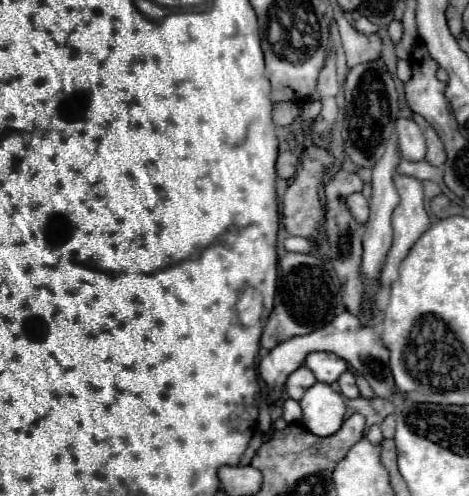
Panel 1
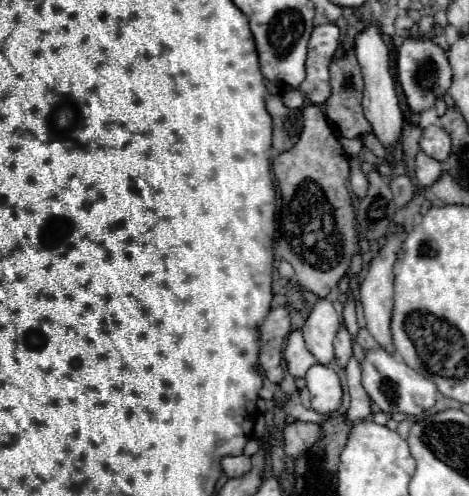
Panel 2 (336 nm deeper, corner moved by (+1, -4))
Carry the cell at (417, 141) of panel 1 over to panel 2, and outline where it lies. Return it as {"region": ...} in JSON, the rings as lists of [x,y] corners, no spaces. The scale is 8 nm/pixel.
{"region":[[[422,151],[416,155],[416,167],[414,167],[414,173],[416,173],[416,181],[418,185],[422,187],[430,187],[442,173],[442,167],[436,159],[430,159],[428,155],[424,155]]]}

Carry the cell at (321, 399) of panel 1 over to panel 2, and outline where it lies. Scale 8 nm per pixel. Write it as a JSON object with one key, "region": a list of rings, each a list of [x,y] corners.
{"region":[[[314,365],[306,373],[306,387],[310,391],[312,409],[322,415],[332,415],[342,405],[342,387],[336,371],[328,365]]]}

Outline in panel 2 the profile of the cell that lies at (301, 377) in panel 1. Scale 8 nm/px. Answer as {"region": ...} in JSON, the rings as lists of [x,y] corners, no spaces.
{"region":[[[292,331],[288,335],[288,345],[286,345],[286,351],[284,351],[284,359],[286,359],[288,373],[294,379],[304,377],[306,371],[316,363],[316,359],[310,355],[310,351],[306,351],[306,345],[304,345],[304,339],[302,339],[300,331]]]}

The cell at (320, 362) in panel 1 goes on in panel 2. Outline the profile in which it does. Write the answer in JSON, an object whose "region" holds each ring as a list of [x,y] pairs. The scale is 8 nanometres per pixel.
{"region":[[[322,299],[314,305],[310,317],[302,327],[302,335],[306,341],[308,351],[316,357],[318,363],[328,365],[334,361],[334,347],[332,341],[340,329],[340,317],[334,311],[332,303]]]}

